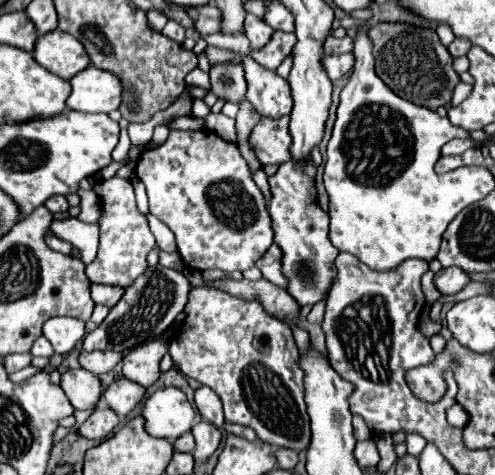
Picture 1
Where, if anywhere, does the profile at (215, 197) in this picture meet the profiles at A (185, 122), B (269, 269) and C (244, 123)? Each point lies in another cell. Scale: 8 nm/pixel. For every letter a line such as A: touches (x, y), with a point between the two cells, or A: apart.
A: touches (187, 130)
B: touches (262, 254)
C: touches (244, 158)

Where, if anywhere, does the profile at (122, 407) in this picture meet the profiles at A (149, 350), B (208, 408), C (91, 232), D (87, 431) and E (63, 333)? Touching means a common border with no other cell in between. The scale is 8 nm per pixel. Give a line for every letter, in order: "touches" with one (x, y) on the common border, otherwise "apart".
A: touches (132, 380)
B: apart
C: apart
D: touches (112, 410)
E: apart

